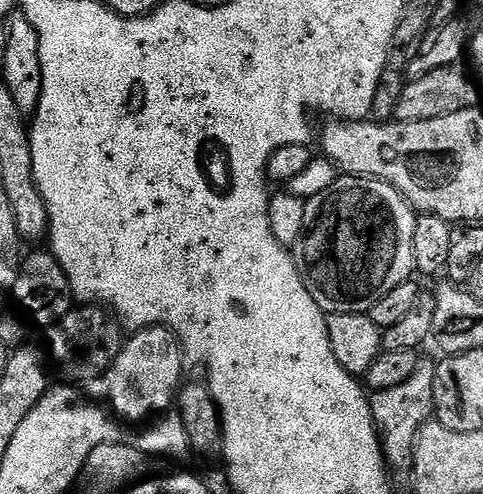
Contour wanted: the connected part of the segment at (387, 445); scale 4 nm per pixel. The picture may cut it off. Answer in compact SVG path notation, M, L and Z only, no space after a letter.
M422 359L415 366L411 378L407 378L407 382L399 382L399 386L391 386L391 390L372 393L373 421L377 427L377 434L381 437L381 450L385 454L386 465L394 473L408 473L413 467L413 447L417 435L433 416L434 390L434 361Z

